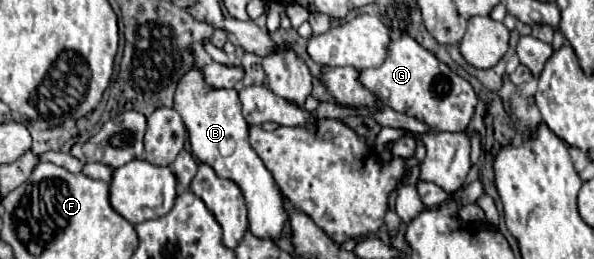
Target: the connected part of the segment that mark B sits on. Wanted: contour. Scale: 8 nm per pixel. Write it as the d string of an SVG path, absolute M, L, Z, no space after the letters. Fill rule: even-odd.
M193 68L181 78L177 86L175 110L185 122L195 158L199 158L199 162L209 164L219 178L229 178L241 188L249 210L249 232L257 238L279 240L289 220L289 214L285 210L285 194L281 192L271 172L265 168L265 164L249 144L249 124L241 116L237 90L215 90L207 86L201 68Z

